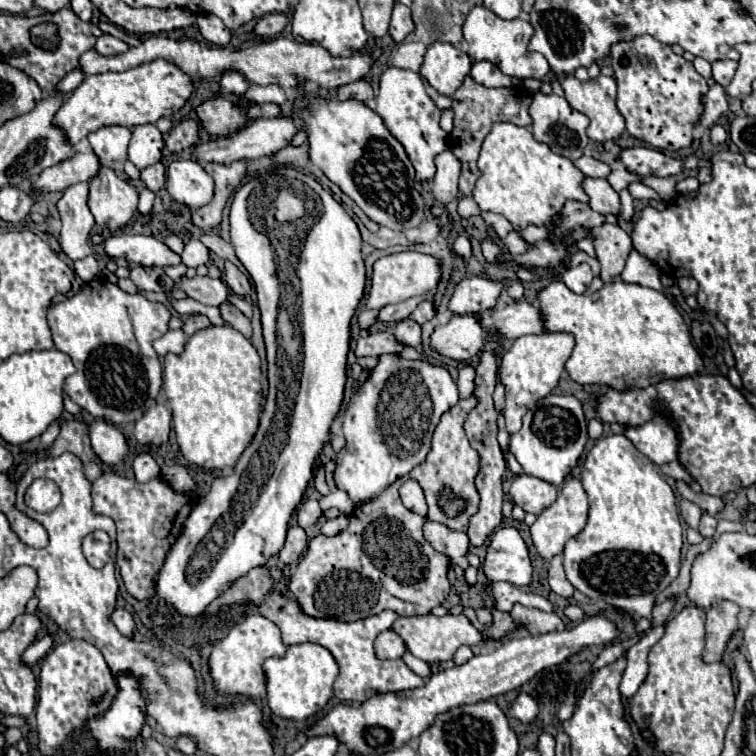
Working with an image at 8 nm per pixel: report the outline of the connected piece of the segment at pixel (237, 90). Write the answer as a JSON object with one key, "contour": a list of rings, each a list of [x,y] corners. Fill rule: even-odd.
{"contour":[[[228,71],[220,77],[220,93],[224,95],[244,95],[248,91],[250,83],[240,75],[240,71]]]}

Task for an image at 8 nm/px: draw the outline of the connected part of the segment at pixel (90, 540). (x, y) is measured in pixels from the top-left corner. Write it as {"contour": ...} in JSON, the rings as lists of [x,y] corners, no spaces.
{"contour":[[[94,531],[84,537],[82,551],[88,563],[100,569],[110,561],[110,537],[106,535],[106,531]]]}

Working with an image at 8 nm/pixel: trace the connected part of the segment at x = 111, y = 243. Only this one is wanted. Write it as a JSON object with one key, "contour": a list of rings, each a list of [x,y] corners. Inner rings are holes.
{"contour":[[[112,235],[110,239],[104,241],[104,251],[110,257],[120,257],[126,259],[130,263],[138,263],[144,267],[170,267],[170,265],[178,265],[181,263],[181,257],[176,255],[174,251],[168,249],[168,245],[156,237],[148,237],[148,235]]]}

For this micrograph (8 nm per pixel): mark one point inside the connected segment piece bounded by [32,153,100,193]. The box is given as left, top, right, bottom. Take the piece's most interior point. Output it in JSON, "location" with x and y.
{"location":[81,167]}

